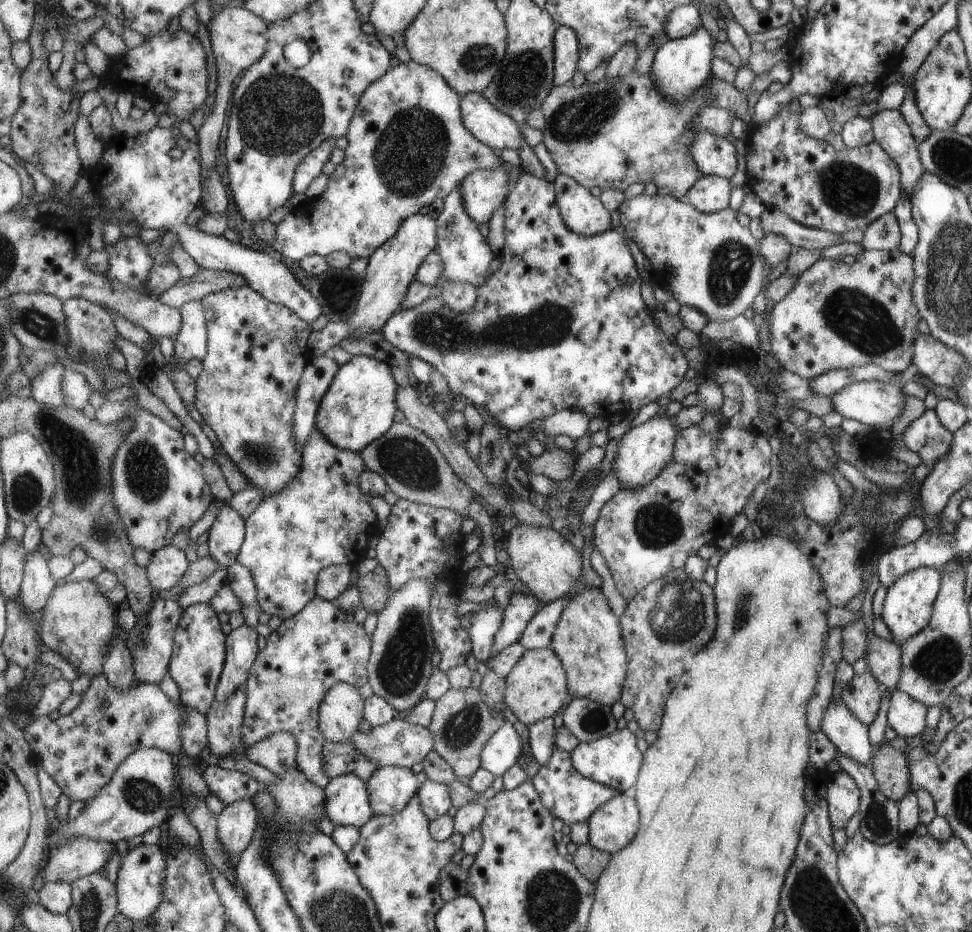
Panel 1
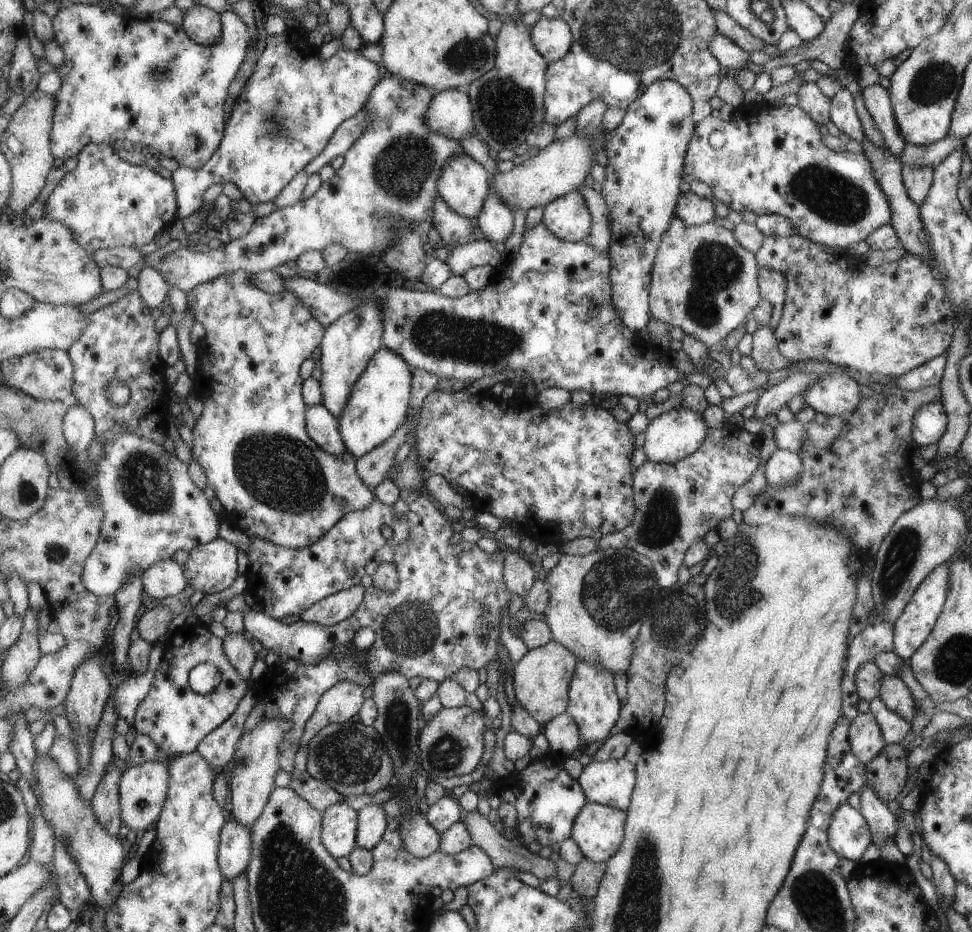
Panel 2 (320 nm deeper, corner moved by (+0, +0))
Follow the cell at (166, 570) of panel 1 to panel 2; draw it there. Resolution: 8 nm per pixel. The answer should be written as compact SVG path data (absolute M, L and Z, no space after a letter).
M173 558L150 566L144 572L143 578L145 593L159 600L167 596L178 597L188 583L184 566Z

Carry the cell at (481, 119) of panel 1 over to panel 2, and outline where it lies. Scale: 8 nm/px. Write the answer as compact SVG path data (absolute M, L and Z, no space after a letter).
M466 89L436 93L424 119L433 132L458 141L476 132L472 100Z

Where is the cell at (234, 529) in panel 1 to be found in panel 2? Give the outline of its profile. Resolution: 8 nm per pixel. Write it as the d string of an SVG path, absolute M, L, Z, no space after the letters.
M221 538L189 552L184 569L188 582L203 594L229 588L239 576L239 550L235 544Z

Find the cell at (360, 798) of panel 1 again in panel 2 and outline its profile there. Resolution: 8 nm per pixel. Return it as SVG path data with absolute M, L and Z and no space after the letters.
M337 803L331 805L324 813L324 825L322 826L322 839L327 850L335 858L348 857L357 846L359 828L359 810L355 811L347 804Z

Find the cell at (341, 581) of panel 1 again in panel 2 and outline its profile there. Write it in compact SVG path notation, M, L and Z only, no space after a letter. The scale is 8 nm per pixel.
M360 585L339 591L308 608L302 614L301 620L325 626L336 625L359 610L365 595L366 588Z

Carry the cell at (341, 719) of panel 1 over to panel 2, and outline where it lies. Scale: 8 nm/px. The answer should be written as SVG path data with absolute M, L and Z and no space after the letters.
M349 679L337 683L322 696L318 710L306 724L300 746L307 747L331 723L343 724L358 718L365 701L365 687L362 684Z

